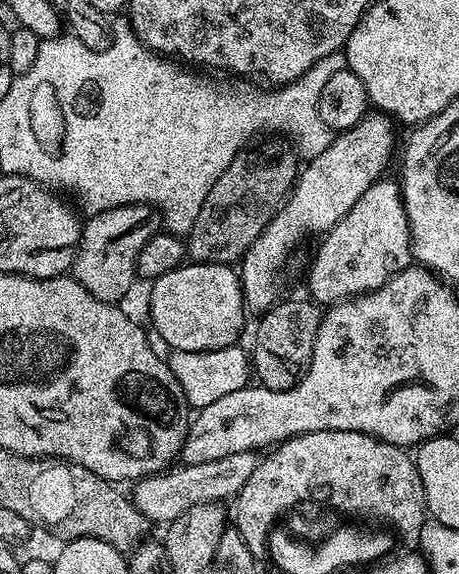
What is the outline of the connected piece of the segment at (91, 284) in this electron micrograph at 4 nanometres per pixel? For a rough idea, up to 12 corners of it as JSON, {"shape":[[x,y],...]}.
{"shape":[[146,204],[93,212],[71,275],[116,304],[162,221]]}

